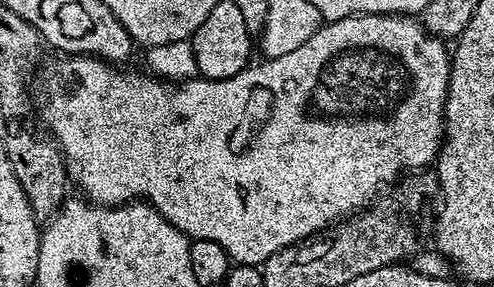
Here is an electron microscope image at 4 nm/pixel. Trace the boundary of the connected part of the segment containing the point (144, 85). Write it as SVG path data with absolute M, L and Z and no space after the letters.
M349 16L323 23L322 28L304 42L304 46L289 54L280 54L280 58L263 59L262 64L251 63L240 70L240 74L232 74L232 78L195 78L182 83L167 82L153 74L141 76L138 72L125 72L122 69L125 67L99 60L97 56L67 55L58 58L62 60L56 61L47 70L39 88L37 85L36 112L42 115L41 123L62 150L67 177L86 191L83 193L90 203L107 206L131 202L153 204L165 220L172 222L176 230L191 240L220 242L234 264L261 266L272 254L309 236L317 236L343 218L355 215L367 207L380 190L393 185L407 170L426 170L437 161L444 139L446 91L450 81L451 53L442 44L445 43L430 35L421 19L414 16Z

